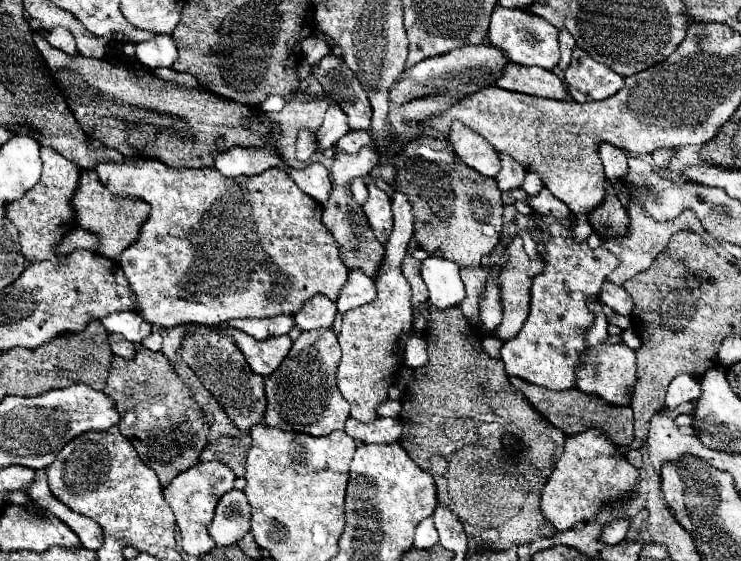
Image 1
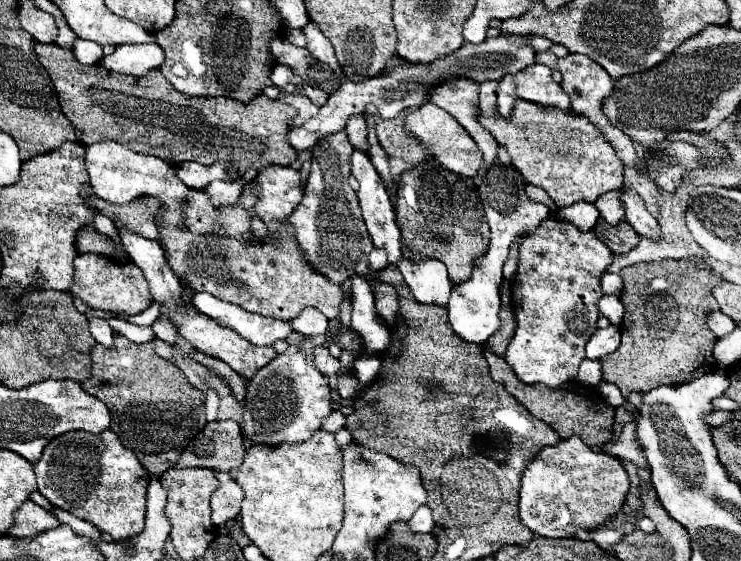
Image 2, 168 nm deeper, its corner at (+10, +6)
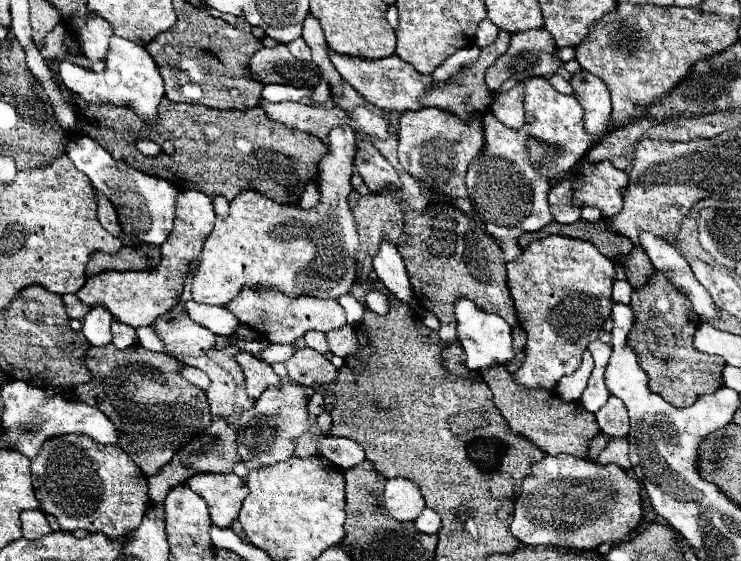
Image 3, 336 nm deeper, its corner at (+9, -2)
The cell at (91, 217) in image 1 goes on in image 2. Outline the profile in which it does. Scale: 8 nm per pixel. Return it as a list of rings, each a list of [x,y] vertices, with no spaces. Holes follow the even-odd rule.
[[[84,186],[84,194],[88,194],[88,198],[92,200],[94,208],[98,208],[100,214],[104,214],[112,220],[124,222],[126,228],[130,228],[134,232],[140,232],[140,236],[144,236],[144,238],[160,240],[160,230],[158,230],[158,224],[156,224],[156,216],[164,208],[164,204],[160,200],[138,198],[138,200],[132,200],[130,204],[118,206],[118,204],[110,204],[110,202],[100,200],[98,196],[94,196],[90,186]]]

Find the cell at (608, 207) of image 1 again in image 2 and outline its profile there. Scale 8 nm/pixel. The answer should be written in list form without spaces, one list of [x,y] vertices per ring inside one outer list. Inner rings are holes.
[[[598,220],[594,232],[614,254],[628,254],[640,242],[640,236],[628,222],[620,226],[610,226],[606,220]]]

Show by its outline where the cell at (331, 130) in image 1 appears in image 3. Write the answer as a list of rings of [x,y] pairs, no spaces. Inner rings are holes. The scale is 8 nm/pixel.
[[[321,80],[319,86],[315,86],[315,90],[313,90],[313,94],[311,94],[311,100],[313,100],[315,106],[321,106],[321,104],[325,104],[329,98],[331,98],[329,84],[327,84],[325,80]]]

